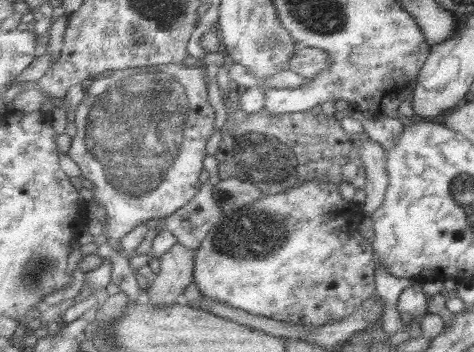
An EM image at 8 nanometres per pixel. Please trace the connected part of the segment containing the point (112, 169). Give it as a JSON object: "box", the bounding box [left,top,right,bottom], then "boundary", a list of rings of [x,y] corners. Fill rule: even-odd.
{"box":[82,34,216,251],"boundary":[[[194,34],[190,40],[196,48],[194,56],[202,58],[192,67],[174,64],[130,68],[116,71],[110,77],[97,78],[86,88],[82,101],[84,104],[94,104],[90,108],[90,126],[86,136],[88,152],[94,152],[94,158],[104,162],[104,170],[110,180],[108,184],[96,182],[96,188],[92,190],[93,199],[105,209],[107,222],[103,233],[114,250],[120,251],[124,236],[136,226],[148,220],[165,220],[186,206],[201,190],[200,174],[205,170],[204,158],[208,155],[206,144],[214,134],[216,122],[216,112],[208,102],[208,88],[204,82],[206,50],[202,47],[203,36]]]}

